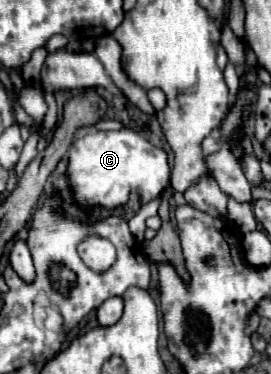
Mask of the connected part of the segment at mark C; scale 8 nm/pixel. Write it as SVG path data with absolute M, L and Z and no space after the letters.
M132 130L88 132L74 140L74 150L70 152L68 180L74 188L76 200L86 208L116 208L126 204L130 190L136 190L142 202L152 202L170 186L170 176L172 166L168 162L168 154Z

